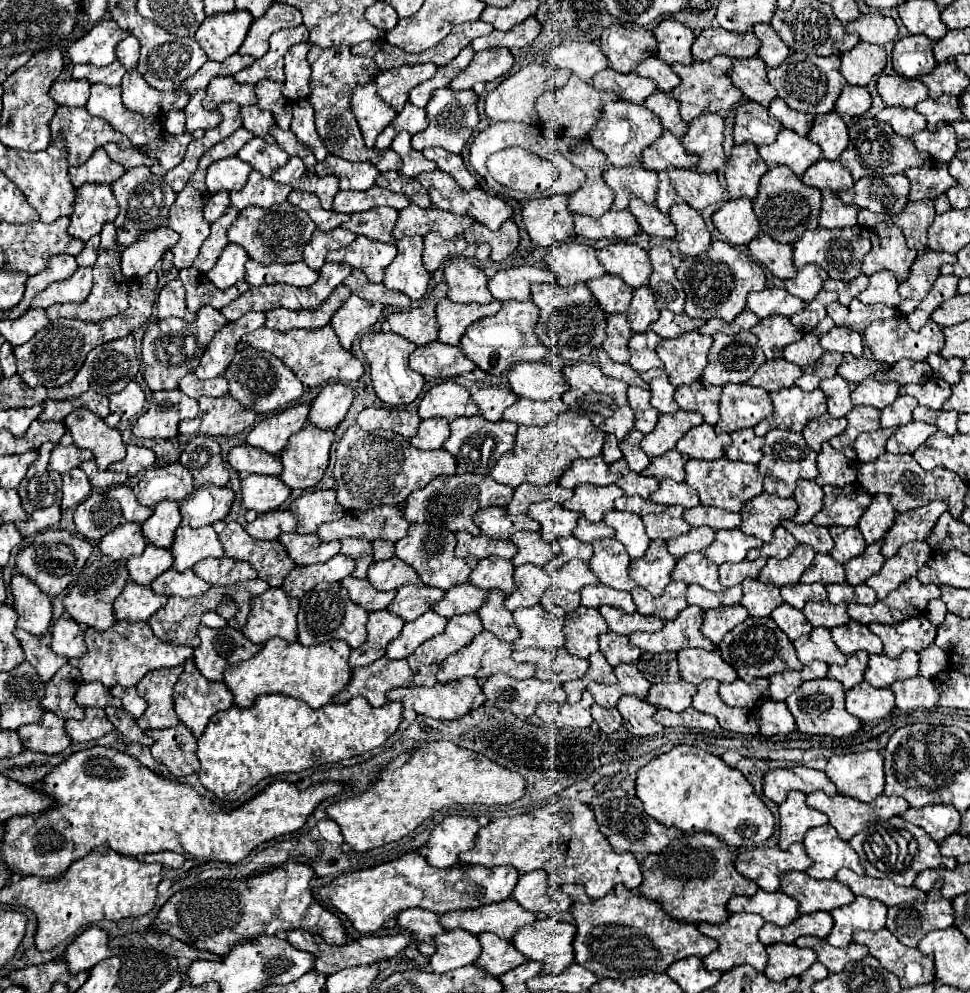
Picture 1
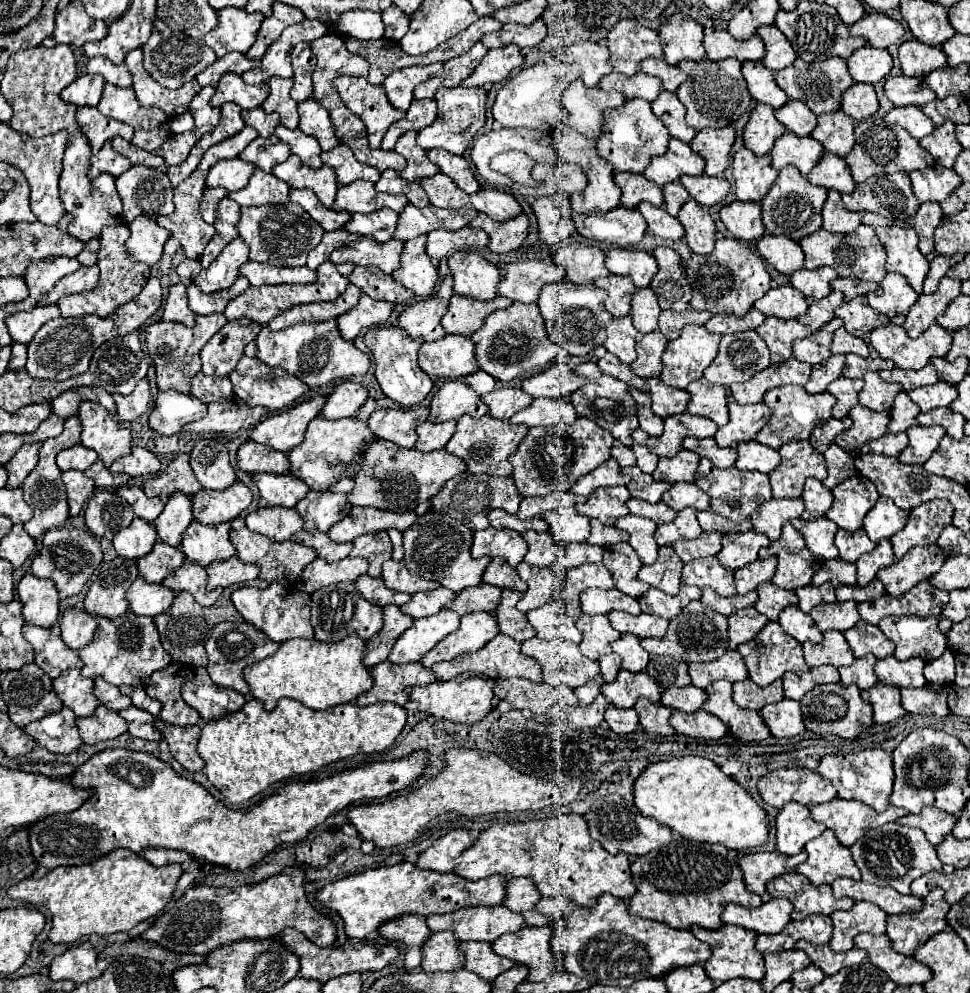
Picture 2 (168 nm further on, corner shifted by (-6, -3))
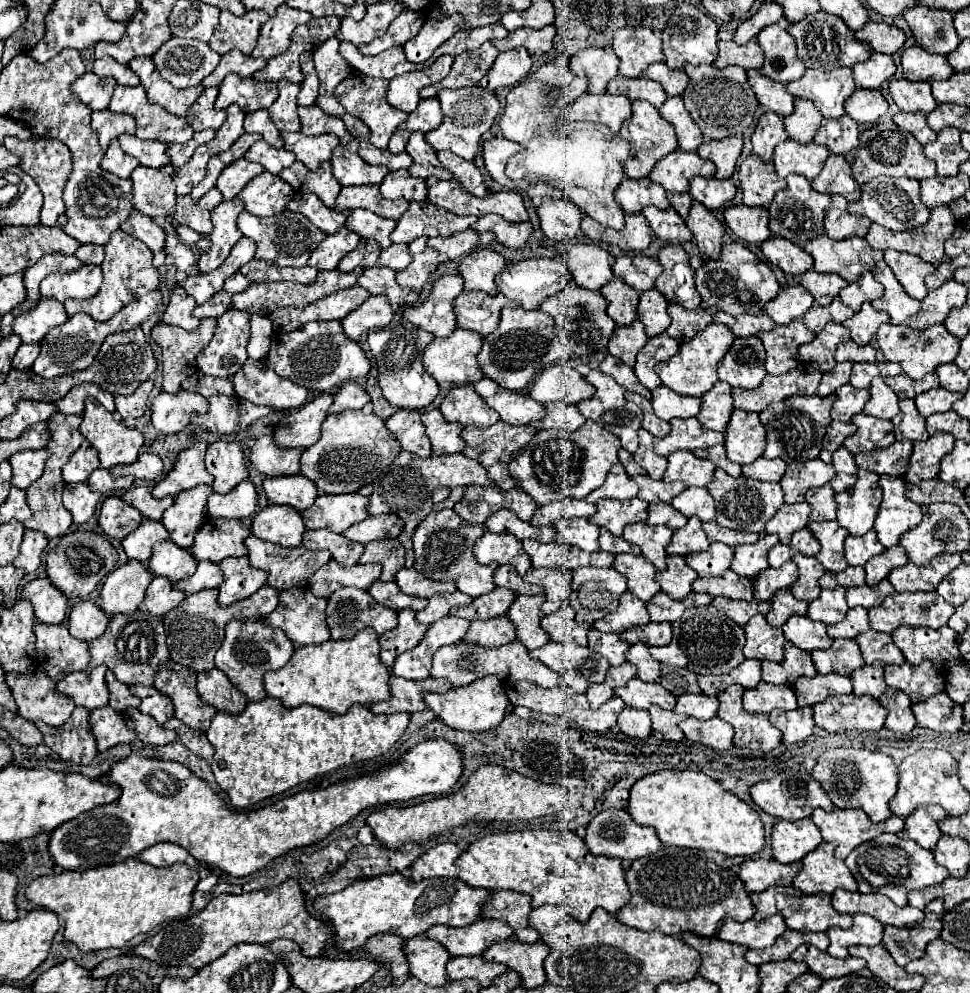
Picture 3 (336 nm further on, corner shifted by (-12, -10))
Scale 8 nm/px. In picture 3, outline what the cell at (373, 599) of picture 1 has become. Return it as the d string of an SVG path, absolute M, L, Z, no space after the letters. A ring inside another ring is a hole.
M374 581L372 587L368 589L368 593L384 607L388 609L404 609L404 607L412 607L412 611L422 611L426 607L426 599L418 599L418 597L410 597L400 593L400 589L396 587L396 583L384 583L384 581Z

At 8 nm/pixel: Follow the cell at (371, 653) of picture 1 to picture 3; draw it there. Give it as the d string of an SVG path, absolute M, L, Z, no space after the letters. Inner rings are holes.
M412 609L398 611L398 627L380 635L380 661L390 669L394 657L416 647L416 643L420 643L420 639L424 637L426 629L428 625L418 623Z

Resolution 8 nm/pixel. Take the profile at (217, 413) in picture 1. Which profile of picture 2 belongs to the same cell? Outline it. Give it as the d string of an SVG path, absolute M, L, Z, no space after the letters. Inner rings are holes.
M226 398L222 402L214 402L208 404L208 414L202 420L190 422L184 426L186 432L222 432L222 434L234 434L242 428L250 428L254 426L260 416L262 416L264 408L262 406L246 406L246 402L242 402L240 398Z

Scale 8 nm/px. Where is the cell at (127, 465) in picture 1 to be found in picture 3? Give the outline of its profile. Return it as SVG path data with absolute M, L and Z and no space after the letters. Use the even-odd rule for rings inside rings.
M142 453L138 457L136 463L132 465L116 465L110 469L110 475L112 477L126 477L126 475L132 475L136 479L142 479L142 481L160 481L162 479L162 461L158 455L152 455L152 453Z

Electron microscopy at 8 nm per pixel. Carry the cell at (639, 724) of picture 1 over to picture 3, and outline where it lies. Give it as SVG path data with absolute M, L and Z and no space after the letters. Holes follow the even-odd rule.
M652 705L648 709L650 719L652 719L652 731L658 735L664 735L664 739L668 741L678 741L684 737L684 733L678 729L678 721L682 719L682 715L676 715L674 711L664 711L656 705Z

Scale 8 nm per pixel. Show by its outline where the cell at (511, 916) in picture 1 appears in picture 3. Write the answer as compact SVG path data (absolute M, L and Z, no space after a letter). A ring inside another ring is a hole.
M478 919L466 927L434 925L426 935L440 941L450 951L450 955L456 957L482 955L490 945L514 937L514 929L502 919Z

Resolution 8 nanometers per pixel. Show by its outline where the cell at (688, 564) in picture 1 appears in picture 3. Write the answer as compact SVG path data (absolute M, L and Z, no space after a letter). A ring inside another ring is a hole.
M728 569L728 571L724 571L718 577L710 577L710 575L698 577L692 583L692 591L708 593L712 597L724 595L728 599L744 599L744 601L748 601L748 599L752 599L752 581L732 573Z

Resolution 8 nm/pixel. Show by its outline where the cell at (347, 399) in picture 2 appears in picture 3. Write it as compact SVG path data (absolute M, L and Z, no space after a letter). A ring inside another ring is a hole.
M350 381L350 383L344 383L340 387L340 391L336 393L334 405L330 407L330 413L332 415L338 415L338 413L344 413L344 411L362 409L368 403L370 403L370 395L366 393L366 389L360 387L358 383Z

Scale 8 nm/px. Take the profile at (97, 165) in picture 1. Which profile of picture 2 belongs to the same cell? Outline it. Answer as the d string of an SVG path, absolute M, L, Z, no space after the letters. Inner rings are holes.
M106 142L102 146L102 150L98 154L92 156L92 166L90 166L90 178L96 178L98 174L102 172L108 172L108 174L114 174L116 178L120 174L124 174L128 168L130 168L130 160L120 156L118 152L112 150L112 142Z

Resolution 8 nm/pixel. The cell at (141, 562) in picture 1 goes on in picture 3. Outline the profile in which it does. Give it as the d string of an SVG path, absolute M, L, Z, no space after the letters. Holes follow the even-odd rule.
M172 541L156 543L152 551L154 555L148 561L148 569L152 571L152 575L160 575L166 577L170 583L176 583L196 571L198 561L192 557L192 553L180 549Z

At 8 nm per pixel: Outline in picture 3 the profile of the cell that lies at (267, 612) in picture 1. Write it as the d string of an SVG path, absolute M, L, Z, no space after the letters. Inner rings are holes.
M296 587L296 589L286 589L280 593L280 601L276 605L276 609L268 615L262 615L260 619L270 625L270 627L278 627L286 633L286 637L302 647L302 645L320 645L324 641L330 639L330 633L328 633L328 625L326 625L326 599L318 599L310 593L308 587Z

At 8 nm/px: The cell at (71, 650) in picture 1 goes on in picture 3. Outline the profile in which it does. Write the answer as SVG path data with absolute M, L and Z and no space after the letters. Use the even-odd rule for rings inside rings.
M80 601L72 607L68 617L70 635L80 641L94 641L106 631L108 621L110 617L96 603Z

